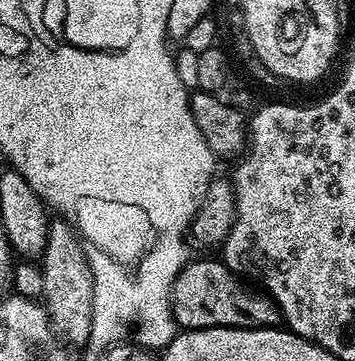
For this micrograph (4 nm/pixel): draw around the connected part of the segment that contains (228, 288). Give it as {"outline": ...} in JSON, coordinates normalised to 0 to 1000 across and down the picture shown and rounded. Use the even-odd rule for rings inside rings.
{"outline":[[[566,715],[538,720],[510,751],[487,789],[487,881],[513,917],[580,914],[597,903],[659,903],[676,914],[732,914],[738,909],[769,909],[794,889],[792,856],[777,837],[758,823],[755,812],[735,809],[724,817],[718,806],[679,792],[682,773],[659,759],[631,723],[600,715]]]}

